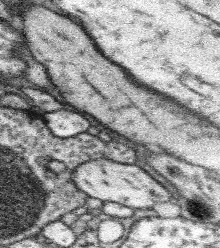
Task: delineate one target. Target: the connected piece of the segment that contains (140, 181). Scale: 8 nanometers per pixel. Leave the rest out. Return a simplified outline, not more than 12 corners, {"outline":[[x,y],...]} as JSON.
{"outline":[[93,159],[73,169],[88,197],[151,209],[170,194],[135,164]]}

